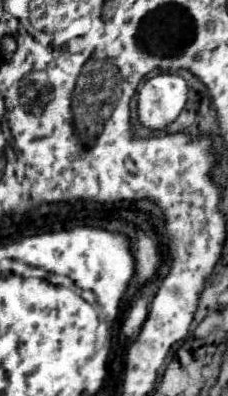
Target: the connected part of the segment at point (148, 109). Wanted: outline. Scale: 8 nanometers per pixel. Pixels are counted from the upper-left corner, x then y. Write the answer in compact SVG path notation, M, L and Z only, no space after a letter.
M159 73L141 87L139 99L139 121L149 129L165 129L185 107L187 83L177 73Z

